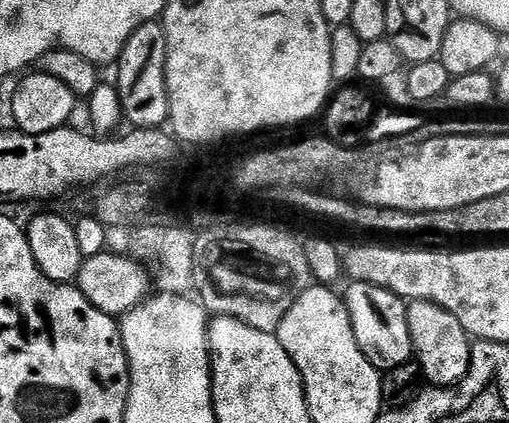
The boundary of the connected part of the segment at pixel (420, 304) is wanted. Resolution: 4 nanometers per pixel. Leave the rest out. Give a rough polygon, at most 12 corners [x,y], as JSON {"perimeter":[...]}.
{"perimeter":[[408,304],[415,362],[430,384],[467,373],[471,337],[447,309]]}

